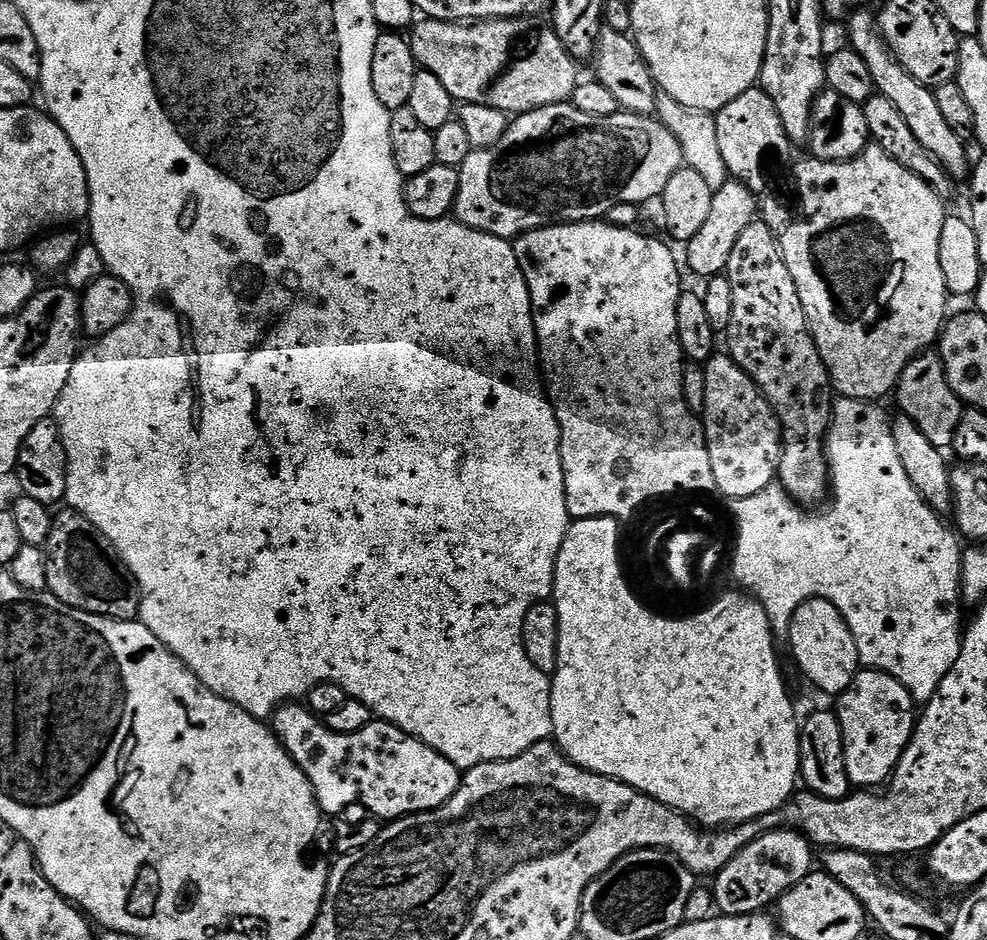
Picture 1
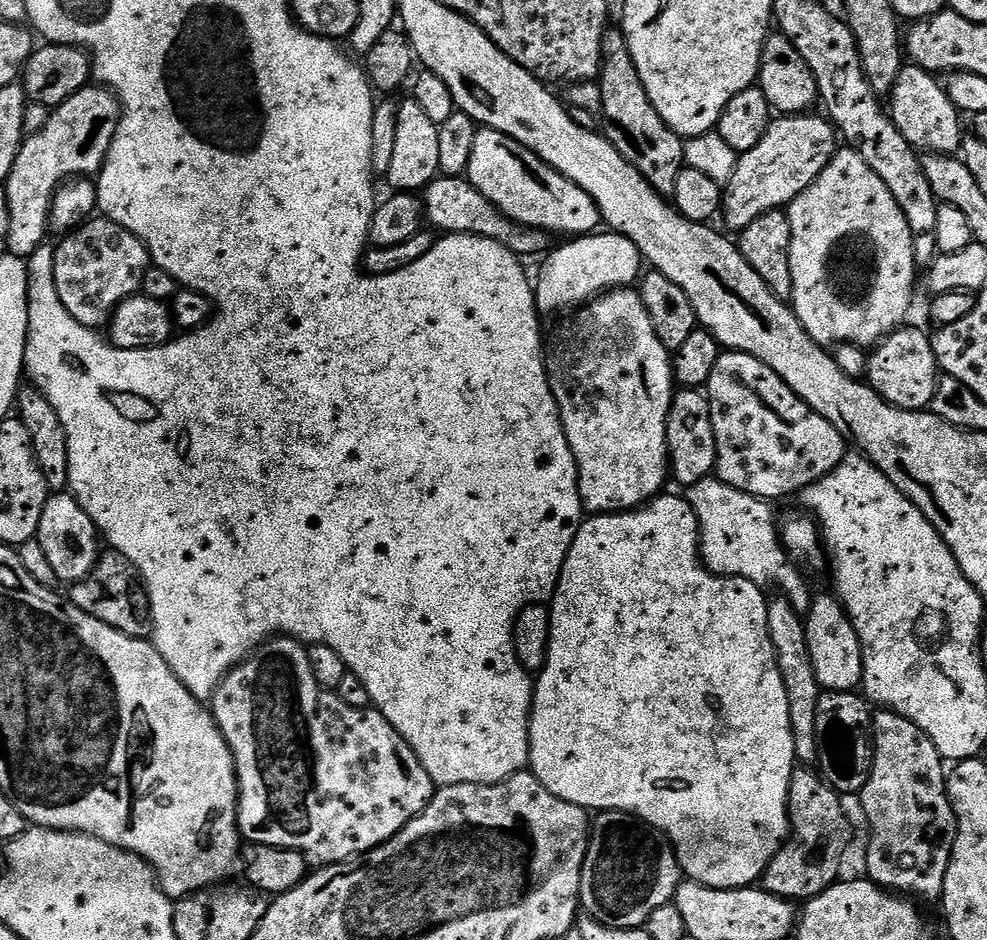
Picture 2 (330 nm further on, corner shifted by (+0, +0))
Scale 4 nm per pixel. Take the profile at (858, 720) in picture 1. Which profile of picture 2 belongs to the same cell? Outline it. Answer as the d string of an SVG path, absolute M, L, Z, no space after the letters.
M887 710L877 711L873 715L872 747L872 773L864 791L858 796L858 800L864 803L868 828L872 831L868 853L864 856L867 879L893 894L903 894L917 901L939 901L944 894L946 870L952 857L952 838L956 834L956 815L948 797L945 761L940 759L934 742L930 742L930 738L918 730L914 722L902 718L902 714Z

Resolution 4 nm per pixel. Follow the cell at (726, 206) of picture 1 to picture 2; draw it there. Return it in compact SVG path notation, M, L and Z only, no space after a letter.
M784 114L773 119L762 142L737 159L734 174L722 192L725 229L733 228L733 233L739 234L743 228L750 226L750 222L754 222L754 218L787 209L792 200L802 194L802 190L820 177L838 151L838 132L831 120L823 115L812 115L816 114Z

